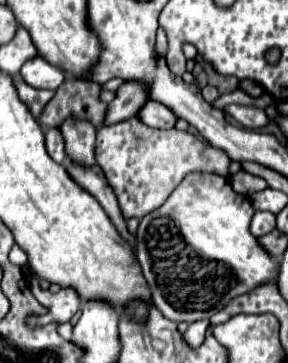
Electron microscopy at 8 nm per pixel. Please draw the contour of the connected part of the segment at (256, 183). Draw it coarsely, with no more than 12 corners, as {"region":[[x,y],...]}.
{"region":[[245,170],[233,174],[231,186],[243,196],[265,190],[267,182]]}

